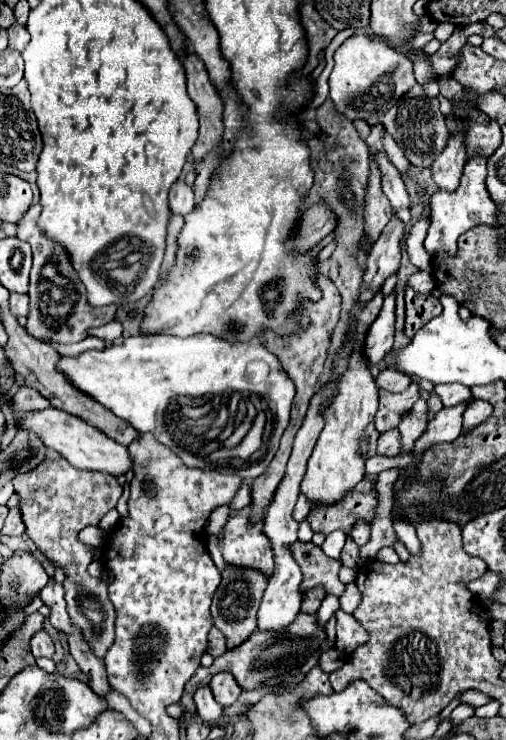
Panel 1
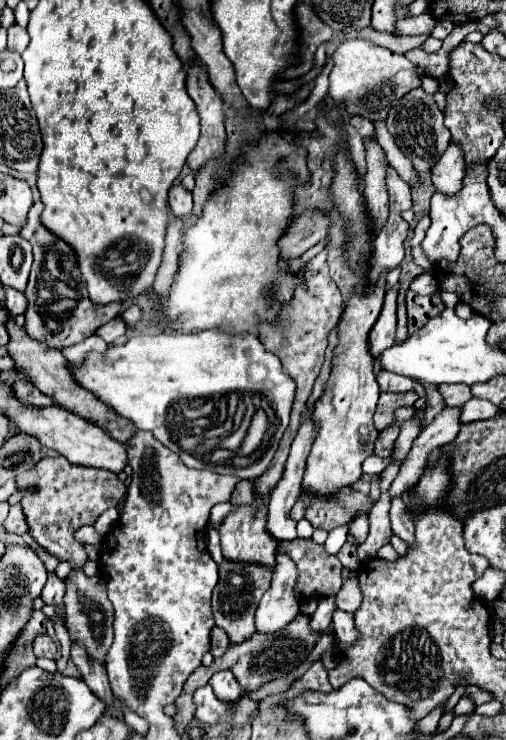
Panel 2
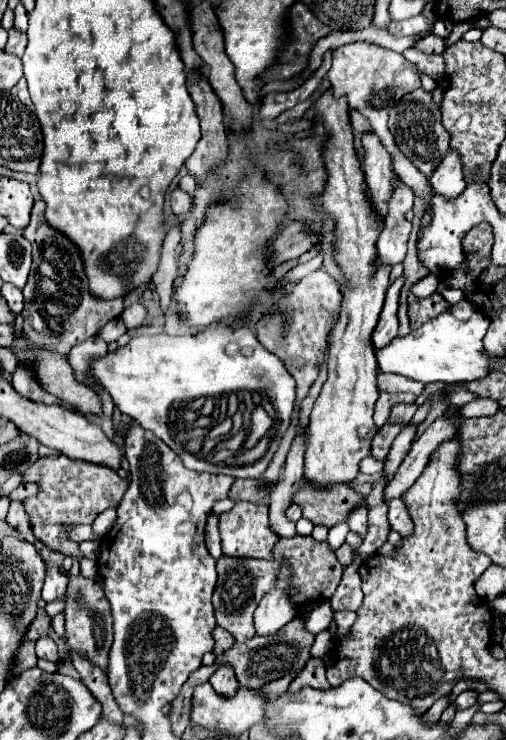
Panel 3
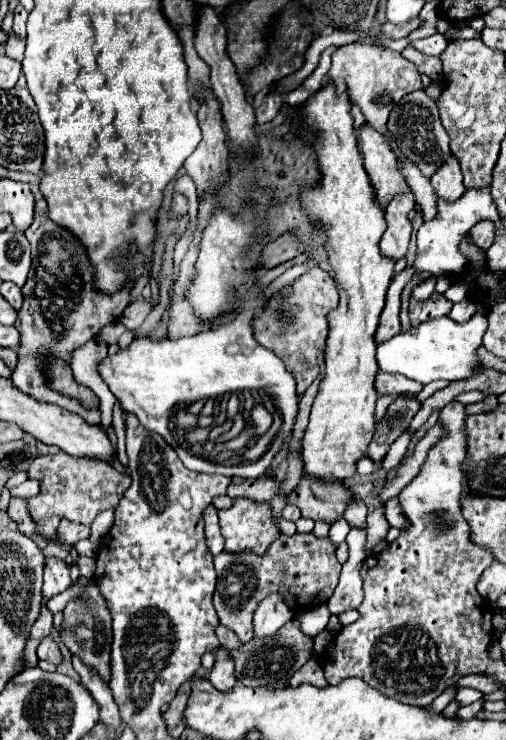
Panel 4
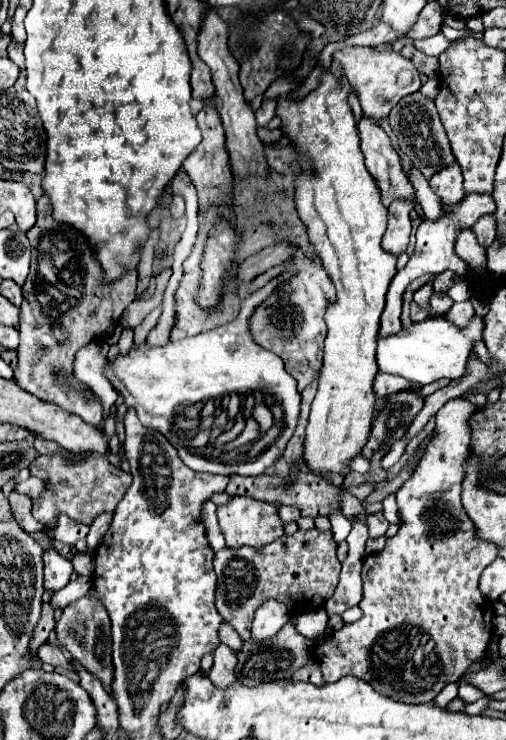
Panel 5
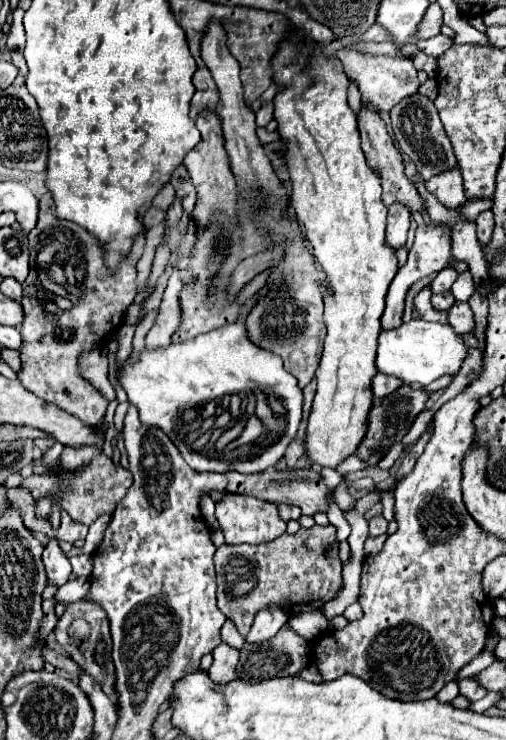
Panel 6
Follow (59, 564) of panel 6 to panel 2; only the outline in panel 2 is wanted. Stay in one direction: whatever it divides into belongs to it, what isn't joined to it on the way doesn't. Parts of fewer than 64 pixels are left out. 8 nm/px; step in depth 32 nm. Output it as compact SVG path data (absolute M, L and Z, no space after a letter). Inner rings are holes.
M48 574L48 582L42 590L42 600L44 604L54 604L58 610L56 614L50 618L52 624L56 624L58 620L66 626L66 612L64 612L64 580L56 578L56 574Z

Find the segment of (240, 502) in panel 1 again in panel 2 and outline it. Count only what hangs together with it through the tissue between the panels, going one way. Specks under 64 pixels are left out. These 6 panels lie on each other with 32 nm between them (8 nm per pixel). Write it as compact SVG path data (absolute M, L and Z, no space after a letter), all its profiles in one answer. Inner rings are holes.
M242 480L234 494L232 494L232 506L240 506L240 504L252 504L256 502L256 494L254 494L254 484L248 480Z

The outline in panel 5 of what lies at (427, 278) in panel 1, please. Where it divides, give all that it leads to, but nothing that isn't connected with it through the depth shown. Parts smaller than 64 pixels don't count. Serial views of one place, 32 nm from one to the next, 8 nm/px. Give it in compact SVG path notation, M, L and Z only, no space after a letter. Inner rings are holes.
M428 282L428 284L424 284L422 288L418 288L416 292L414 292L414 302L418 304L418 306L422 306L422 308L428 308L428 300L430 300L430 296L432 296L432 282Z

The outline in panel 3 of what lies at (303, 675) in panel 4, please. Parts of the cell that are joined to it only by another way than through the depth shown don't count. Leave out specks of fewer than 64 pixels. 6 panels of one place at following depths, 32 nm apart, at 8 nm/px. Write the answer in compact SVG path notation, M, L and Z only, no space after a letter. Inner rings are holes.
M312 658L308 660L308 664L304 666L304 670L300 672L300 676L290 684L288 692L298 692L300 688L310 686L310 688L318 688L318 690L328 690L330 684L326 680L326 666L322 662L322 658Z

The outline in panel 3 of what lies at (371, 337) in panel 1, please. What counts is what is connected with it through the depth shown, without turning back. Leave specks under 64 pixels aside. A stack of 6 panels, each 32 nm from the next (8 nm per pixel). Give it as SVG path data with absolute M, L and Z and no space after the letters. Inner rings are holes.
M398 278L386 292L386 302L384 302L380 320L378 320L378 324L372 332L374 350L384 348L384 344L390 344L398 334L398 316L396 316L396 312L398 312L398 296L400 296L402 284L404 284L404 280Z

